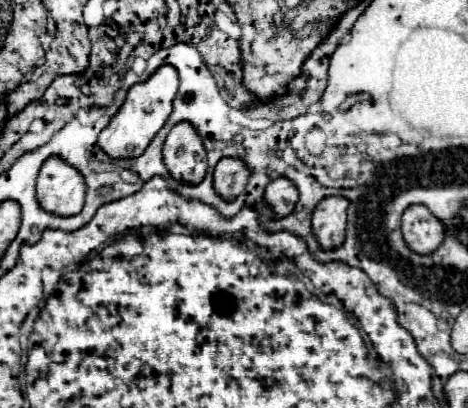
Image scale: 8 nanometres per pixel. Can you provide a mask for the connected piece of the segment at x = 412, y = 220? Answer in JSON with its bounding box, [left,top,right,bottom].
[402,205,448,255]

